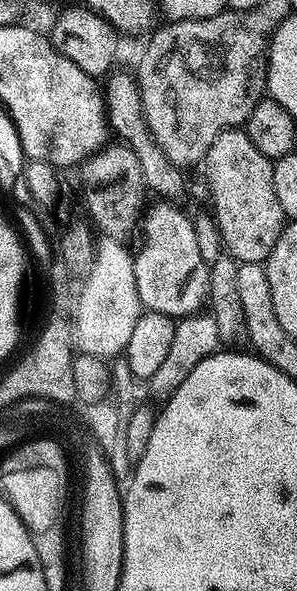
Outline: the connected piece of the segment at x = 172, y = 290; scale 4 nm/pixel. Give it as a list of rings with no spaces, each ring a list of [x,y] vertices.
[[[161,198],[158,204],[153,204],[144,209],[143,219],[139,224],[141,230],[141,249],[133,257],[135,286],[138,287],[138,296],[142,305],[150,312],[158,312],[164,316],[180,318],[190,316],[206,303],[209,294],[210,267],[203,262],[199,254],[198,239],[195,234],[194,221],[191,216],[181,208],[176,208],[176,203]]]

